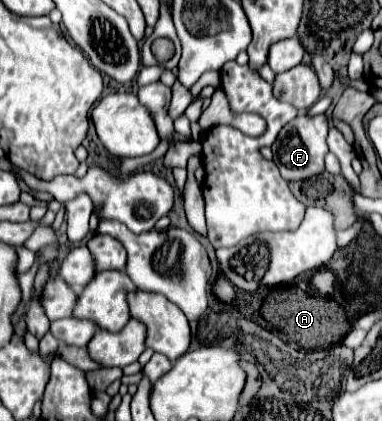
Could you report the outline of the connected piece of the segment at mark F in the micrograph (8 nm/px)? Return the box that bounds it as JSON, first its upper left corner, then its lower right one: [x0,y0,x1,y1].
[272,113,328,181]

